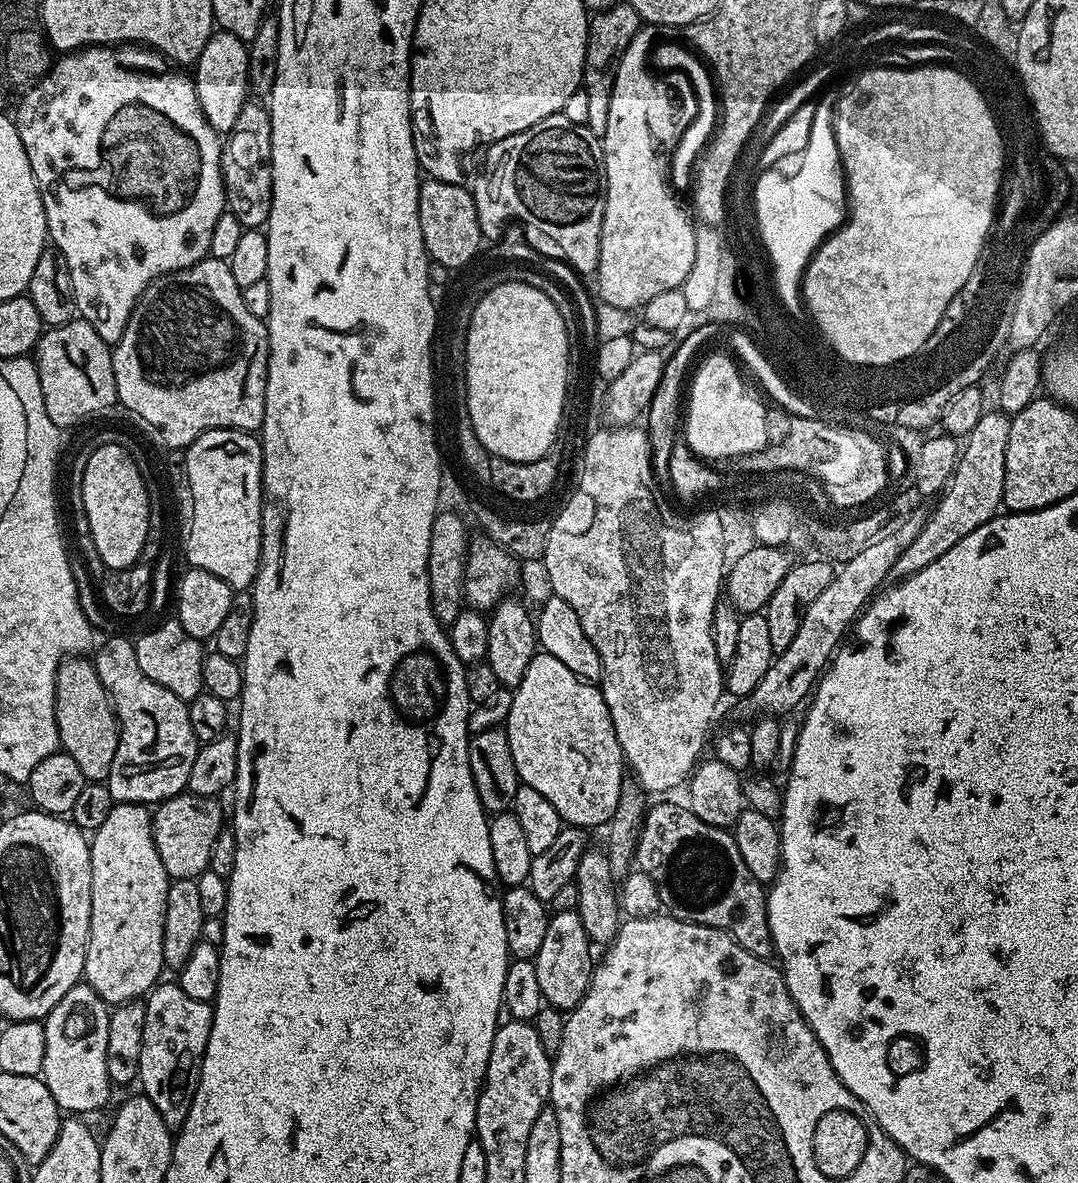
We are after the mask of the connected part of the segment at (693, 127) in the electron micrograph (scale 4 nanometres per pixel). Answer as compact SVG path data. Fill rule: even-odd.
M659 41L650 53L651 65L661 71L679 71L687 76L695 90L697 97L697 116L687 126L685 132L681 134L679 142L670 157L669 179L673 189L682 192L682 189L691 187L694 167L699 159L700 153L704 150L711 139L718 122L718 100L716 88L703 61L694 55L687 47L680 47L672 42ZM685 48L685 49L684 49Z

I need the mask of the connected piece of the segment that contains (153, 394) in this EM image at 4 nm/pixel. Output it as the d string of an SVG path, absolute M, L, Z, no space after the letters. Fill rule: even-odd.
M205 258L194 266L159 276L146 291L140 295L140 301L134 306L130 318L124 327L119 342L112 348L112 365L114 366L114 382L119 407L133 412L140 420L153 424L164 435L164 440L172 448L187 449L188 445L206 430L215 428L239 428L242 432L255 433L263 429L264 407L266 406L266 374L268 373L268 325L264 320L254 318L250 310L246 310L246 302L238 282L234 282L234 274L230 274L227 263L223 260Z

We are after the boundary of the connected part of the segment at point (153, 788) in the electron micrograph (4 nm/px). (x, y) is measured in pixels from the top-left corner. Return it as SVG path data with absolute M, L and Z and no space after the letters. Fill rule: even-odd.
M112 636L100 649L95 649L94 663L98 670L98 678L102 678L102 686L108 691L108 698L112 702L112 709L116 712L116 719L120 721L120 741L118 742L118 750L114 754L114 766L110 766L110 774L106 781L113 801L118 804L143 804L145 806L159 805L160 801L168 800L172 796L178 796L185 791L190 778L190 766L194 766L194 758L196 757L196 749L198 741L194 730L190 726L190 714L188 713L188 704L178 698L178 694L170 694L170 690L166 690L166 686L158 686L158 682L154 682L154 678L146 678L142 666L138 666L138 654L136 653L136 645L131 639L127 640L124 636Z

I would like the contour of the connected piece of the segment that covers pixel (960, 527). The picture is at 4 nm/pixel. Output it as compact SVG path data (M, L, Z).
M986 410L978 420L974 430L965 439L961 449L955 474L950 479L947 488L939 497L932 514L927 515L922 530L917 538L898 554L898 562L890 566L890 577L893 581L905 580L918 570L924 569L931 562L936 562L950 547L973 533L978 526L993 519L1003 505L1006 446L1009 445L1011 417L1000 410Z

